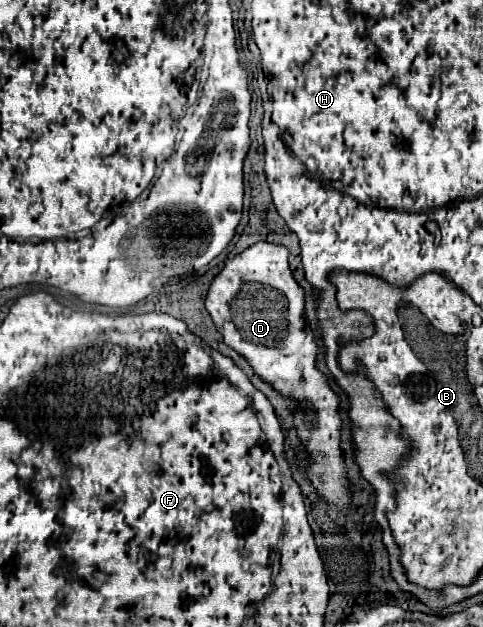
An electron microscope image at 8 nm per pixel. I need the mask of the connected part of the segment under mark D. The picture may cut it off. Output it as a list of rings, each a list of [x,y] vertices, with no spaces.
[[[257,242],[249,246],[245,252],[227,262],[225,268],[215,276],[205,300],[205,308],[211,314],[217,330],[223,334],[225,344],[245,356],[263,380],[273,384],[273,388],[283,396],[297,400],[301,406],[315,406],[307,412],[295,412],[297,432],[305,440],[311,454],[307,474],[313,486],[319,488],[337,510],[343,512],[349,508],[351,498],[343,478],[345,466],[339,450],[339,396],[329,388],[327,378],[315,368],[317,344],[303,318],[305,292],[293,280],[287,256],[287,248],[277,244]]]

